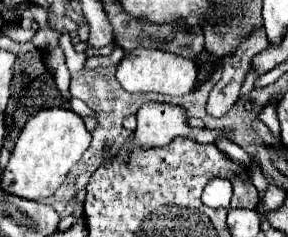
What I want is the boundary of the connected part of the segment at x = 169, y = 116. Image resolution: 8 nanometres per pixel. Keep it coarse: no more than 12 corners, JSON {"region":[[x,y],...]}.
{"region":[[149,102],[137,112],[133,140],[117,154],[165,146],[175,136],[199,144],[231,140],[231,130],[187,126],[185,110]]}

